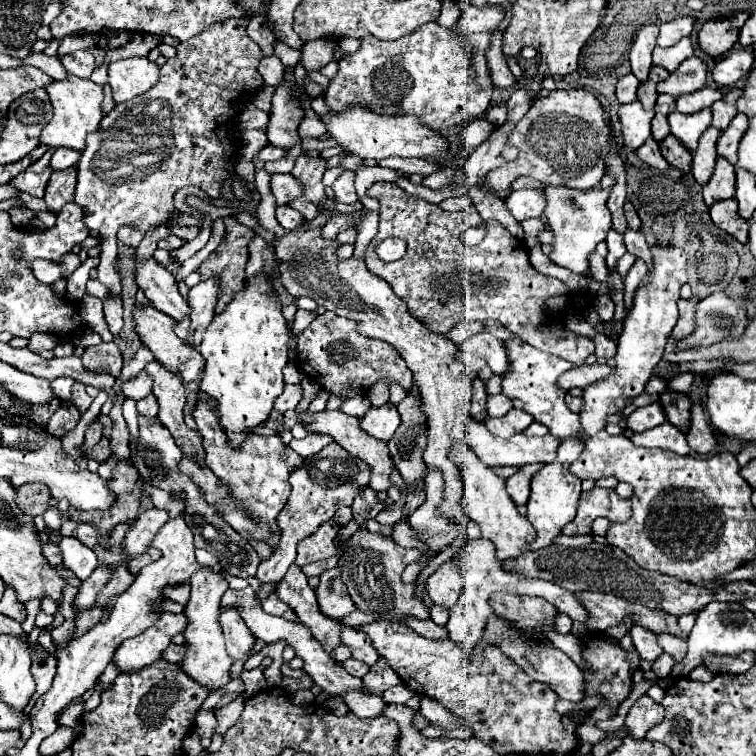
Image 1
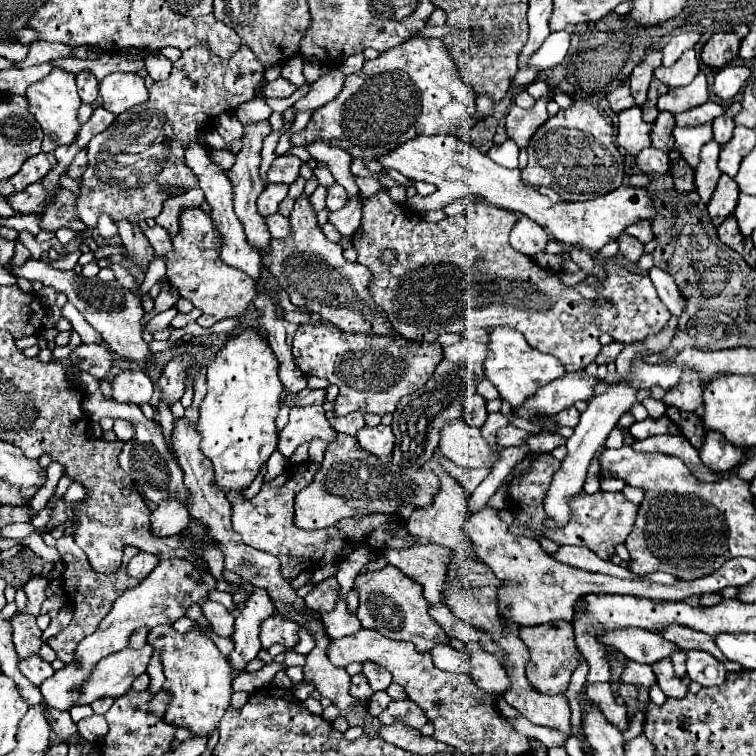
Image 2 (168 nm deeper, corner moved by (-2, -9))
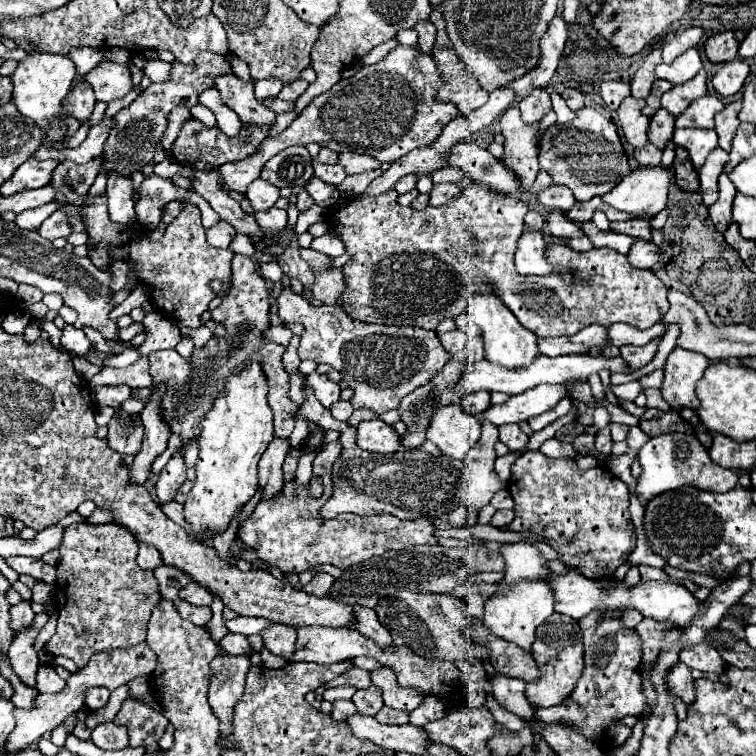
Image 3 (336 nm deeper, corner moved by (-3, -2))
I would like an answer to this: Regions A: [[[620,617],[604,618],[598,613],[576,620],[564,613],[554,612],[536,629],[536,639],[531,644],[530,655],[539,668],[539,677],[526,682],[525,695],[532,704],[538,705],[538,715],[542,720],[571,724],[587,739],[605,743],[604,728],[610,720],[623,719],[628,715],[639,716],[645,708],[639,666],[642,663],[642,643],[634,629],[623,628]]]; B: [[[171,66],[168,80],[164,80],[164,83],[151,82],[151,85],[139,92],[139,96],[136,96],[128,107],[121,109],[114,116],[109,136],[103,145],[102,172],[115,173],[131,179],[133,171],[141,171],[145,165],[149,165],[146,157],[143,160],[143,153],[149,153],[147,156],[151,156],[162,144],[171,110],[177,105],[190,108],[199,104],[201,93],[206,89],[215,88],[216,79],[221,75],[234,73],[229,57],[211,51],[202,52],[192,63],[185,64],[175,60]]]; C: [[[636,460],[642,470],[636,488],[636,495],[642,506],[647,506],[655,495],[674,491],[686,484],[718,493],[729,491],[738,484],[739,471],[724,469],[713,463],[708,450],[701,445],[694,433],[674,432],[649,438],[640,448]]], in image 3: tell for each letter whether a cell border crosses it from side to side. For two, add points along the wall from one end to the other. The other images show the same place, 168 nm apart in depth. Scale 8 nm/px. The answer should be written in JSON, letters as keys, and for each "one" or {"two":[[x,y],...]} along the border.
{"A":{"two":[[578,621],[583,644],[581,672],[568,695],[554,705],[540,708]]},"B":"one","C":"one"}

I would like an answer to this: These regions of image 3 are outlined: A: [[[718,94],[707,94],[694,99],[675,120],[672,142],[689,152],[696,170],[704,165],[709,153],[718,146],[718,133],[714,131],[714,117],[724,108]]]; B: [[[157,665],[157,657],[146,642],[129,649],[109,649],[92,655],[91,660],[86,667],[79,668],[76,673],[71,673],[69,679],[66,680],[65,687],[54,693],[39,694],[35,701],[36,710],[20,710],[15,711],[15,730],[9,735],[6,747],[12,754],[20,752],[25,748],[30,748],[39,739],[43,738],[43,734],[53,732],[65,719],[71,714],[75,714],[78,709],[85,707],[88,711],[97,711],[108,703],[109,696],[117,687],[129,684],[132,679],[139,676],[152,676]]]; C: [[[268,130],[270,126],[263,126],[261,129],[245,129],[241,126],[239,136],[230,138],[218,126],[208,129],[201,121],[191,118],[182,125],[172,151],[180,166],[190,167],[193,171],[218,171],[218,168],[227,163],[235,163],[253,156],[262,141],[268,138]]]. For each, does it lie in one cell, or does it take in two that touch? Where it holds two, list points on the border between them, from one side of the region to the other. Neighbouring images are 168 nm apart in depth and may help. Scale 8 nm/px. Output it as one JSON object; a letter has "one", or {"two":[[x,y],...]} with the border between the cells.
{"A":{"two":[[676,128],[699,127],[713,129]]},"B":{"two":[[110,692],[103,686],[92,687],[85,694],[84,706]]},"C":"one"}

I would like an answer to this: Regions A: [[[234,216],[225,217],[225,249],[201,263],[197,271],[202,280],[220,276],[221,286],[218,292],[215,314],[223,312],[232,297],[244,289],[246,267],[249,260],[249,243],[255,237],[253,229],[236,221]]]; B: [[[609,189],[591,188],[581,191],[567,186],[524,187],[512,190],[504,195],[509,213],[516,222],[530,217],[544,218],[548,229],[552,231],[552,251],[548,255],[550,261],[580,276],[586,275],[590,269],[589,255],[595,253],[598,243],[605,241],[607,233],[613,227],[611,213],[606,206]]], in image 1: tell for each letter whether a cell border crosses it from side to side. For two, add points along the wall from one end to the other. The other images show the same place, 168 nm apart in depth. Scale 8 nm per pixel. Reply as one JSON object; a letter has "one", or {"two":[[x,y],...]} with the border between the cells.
{"A":"one","B":{"two":[[546,187],[544,189],[546,203],[542,213],[544,217]]}}

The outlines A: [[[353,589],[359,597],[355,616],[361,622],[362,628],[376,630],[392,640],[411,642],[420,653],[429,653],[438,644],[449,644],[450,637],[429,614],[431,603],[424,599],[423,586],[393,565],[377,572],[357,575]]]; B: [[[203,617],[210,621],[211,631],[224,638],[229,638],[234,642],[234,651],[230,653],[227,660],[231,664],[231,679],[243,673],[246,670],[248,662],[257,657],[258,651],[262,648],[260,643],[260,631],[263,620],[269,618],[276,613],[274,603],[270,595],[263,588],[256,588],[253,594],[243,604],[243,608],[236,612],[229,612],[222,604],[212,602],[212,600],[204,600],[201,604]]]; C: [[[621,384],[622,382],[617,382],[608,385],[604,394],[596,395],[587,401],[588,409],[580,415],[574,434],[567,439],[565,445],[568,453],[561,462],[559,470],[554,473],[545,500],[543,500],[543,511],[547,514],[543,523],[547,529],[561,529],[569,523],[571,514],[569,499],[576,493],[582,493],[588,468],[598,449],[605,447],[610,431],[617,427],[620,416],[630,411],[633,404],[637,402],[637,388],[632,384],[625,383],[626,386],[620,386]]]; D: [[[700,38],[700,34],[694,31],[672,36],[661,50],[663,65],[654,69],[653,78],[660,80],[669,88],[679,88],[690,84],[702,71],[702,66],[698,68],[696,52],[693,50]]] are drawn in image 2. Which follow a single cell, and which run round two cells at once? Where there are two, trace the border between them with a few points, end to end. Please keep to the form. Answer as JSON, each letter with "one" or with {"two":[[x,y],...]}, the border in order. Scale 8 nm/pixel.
{"A":"one","B":{"two":[[235,612],[233,625],[231,638]]},"C":"one","D":{"two":[[692,49],[688,49],[671,65],[662,65]]}}

